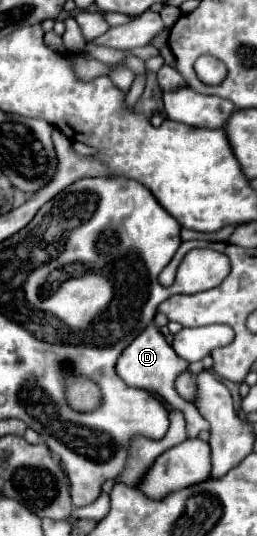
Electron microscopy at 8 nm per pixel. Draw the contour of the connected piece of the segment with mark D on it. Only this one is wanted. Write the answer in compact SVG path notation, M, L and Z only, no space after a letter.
M150 325L146 327L126 349L124 353L120 355L118 359L118 375L122 377L122 381L130 387L138 387L138 389L146 389L150 393L156 393L160 397L164 397L174 409L180 409L186 417L186 429L188 429L188 435L190 437L196 437L200 431L210 431L210 425L206 423L206 419L196 411L196 407L192 403L188 403L186 399L182 399L174 387L174 381L176 377L188 367L188 363L184 359L180 359L174 349L166 343L164 335L160 333L160 329L156 325Z

